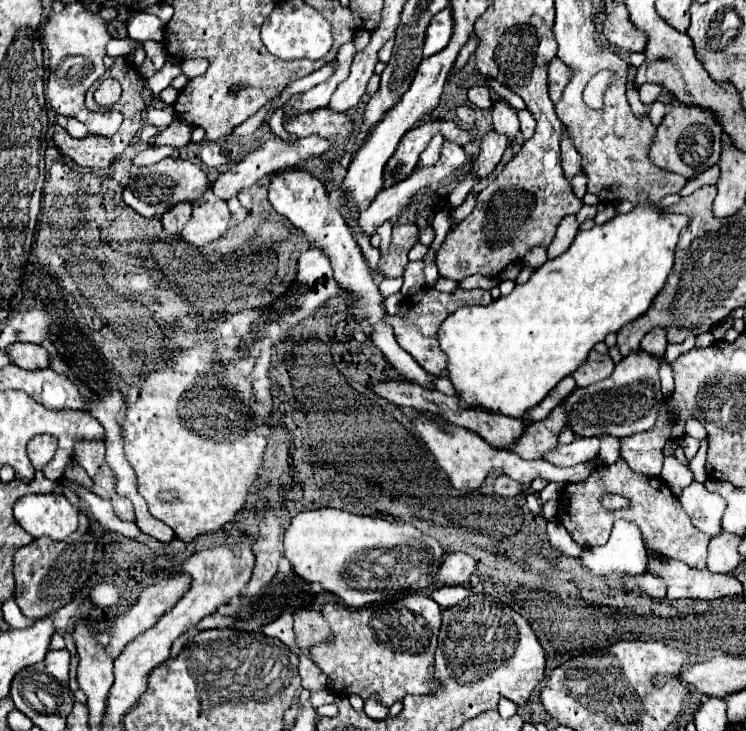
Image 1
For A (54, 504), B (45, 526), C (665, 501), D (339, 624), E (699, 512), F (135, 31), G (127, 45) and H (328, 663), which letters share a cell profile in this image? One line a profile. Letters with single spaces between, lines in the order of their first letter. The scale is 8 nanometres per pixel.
A B
C
D H
E
F
G

